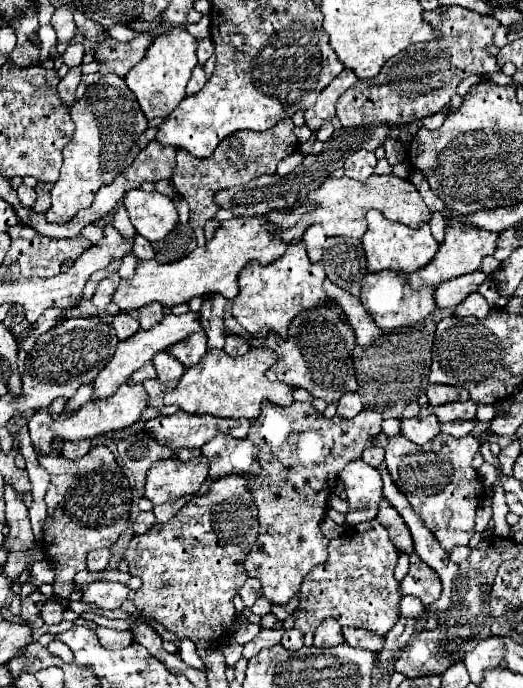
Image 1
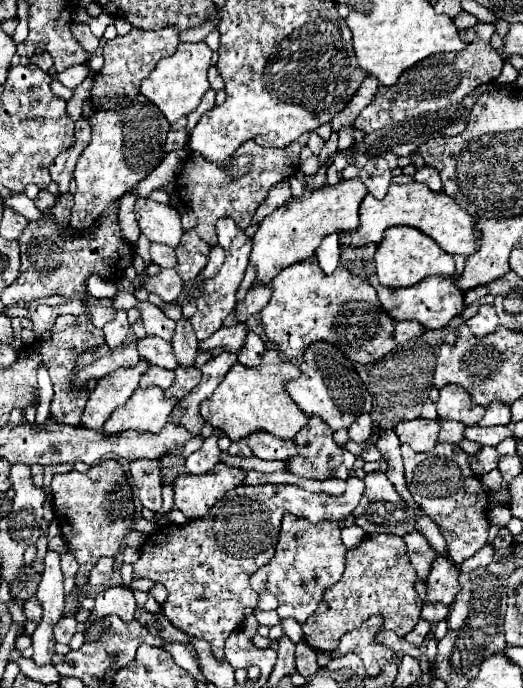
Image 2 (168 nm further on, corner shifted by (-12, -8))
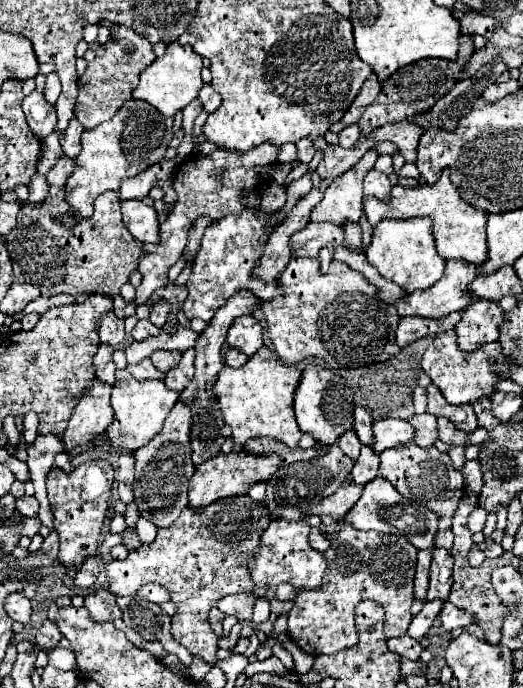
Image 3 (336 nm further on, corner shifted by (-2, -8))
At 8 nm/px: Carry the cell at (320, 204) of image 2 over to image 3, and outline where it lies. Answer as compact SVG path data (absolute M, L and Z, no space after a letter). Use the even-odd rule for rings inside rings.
M368 150L362 160L342 176L334 178L324 192L324 198L318 206L314 206L310 222L316 220L330 220L338 226L346 222L358 222L362 216L362 176L368 172L376 162L378 152Z

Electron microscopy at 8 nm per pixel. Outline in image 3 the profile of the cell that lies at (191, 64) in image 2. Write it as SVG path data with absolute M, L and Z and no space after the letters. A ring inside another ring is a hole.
M172 42L172 44L168 44L166 54L162 58L156 58L140 74L140 84L132 92L132 98L152 104L164 116L174 116L178 110L182 110L186 104L190 104L198 96L198 92L202 88L200 70L202 70L202 58L194 52L194 48Z

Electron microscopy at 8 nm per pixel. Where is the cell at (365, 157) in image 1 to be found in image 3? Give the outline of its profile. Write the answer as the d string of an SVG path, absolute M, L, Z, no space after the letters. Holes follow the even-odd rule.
M368 170L364 176L364 196L374 196L374 198L386 198L390 194L390 180L386 174L378 170Z

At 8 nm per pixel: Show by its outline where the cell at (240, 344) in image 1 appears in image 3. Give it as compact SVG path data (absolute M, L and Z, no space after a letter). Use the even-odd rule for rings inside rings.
M228 350L228 354L226 354L226 364L228 366L232 366L232 368L240 368L240 366L244 366L244 362L248 360L248 356L246 354L242 354L242 352L236 352L236 350Z

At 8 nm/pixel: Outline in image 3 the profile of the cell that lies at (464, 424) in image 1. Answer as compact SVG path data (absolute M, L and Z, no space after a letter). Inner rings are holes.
M416 414L410 418L410 424L416 428L414 442L422 448L432 448L434 442L438 440L438 426L436 426L436 416L432 414Z

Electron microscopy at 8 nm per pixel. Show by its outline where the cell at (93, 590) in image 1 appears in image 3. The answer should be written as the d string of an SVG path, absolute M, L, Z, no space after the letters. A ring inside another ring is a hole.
M98 590L98 592L92 592L84 598L84 606L88 608L90 612L90 618L94 620L116 620L116 618L122 618L122 610L118 608L116 604L116 596L108 590Z

